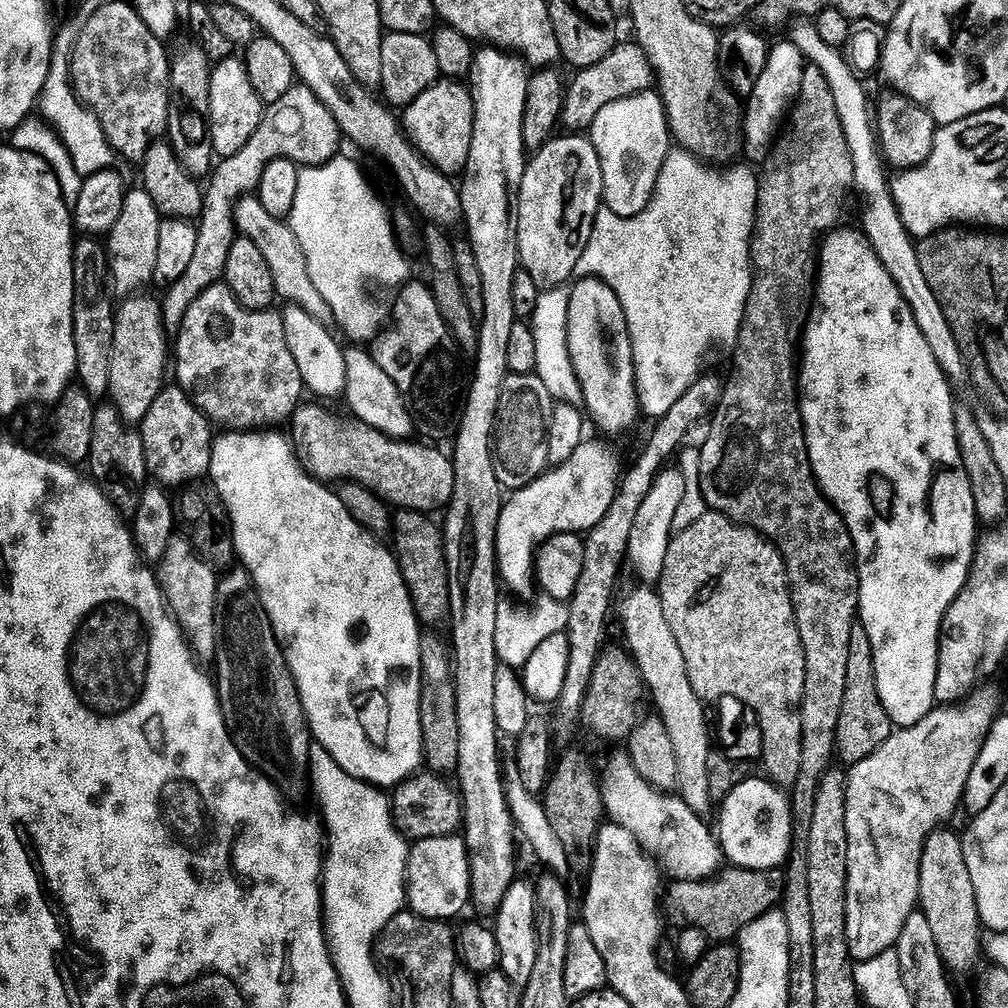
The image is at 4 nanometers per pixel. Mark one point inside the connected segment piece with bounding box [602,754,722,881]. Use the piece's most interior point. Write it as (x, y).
(674, 836)

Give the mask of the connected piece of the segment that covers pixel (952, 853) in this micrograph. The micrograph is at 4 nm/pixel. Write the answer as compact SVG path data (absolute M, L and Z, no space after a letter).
M933 830L924 839L920 854L918 874L919 911L926 914L930 930L934 933L934 943L938 954L949 973L972 972L982 960L982 925L978 914L978 898L974 894L974 882L966 858L962 854L963 839L952 832Z

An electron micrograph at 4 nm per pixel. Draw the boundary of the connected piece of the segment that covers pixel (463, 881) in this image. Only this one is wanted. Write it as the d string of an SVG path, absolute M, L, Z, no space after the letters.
M459 835L415 841L408 849L407 907L427 920L452 922L472 900L468 848Z

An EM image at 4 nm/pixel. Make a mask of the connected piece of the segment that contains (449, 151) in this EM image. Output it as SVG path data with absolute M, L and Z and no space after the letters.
M440 78L402 112L402 127L428 163L453 178L463 173L470 158L470 138L474 138L472 89L456 78Z

